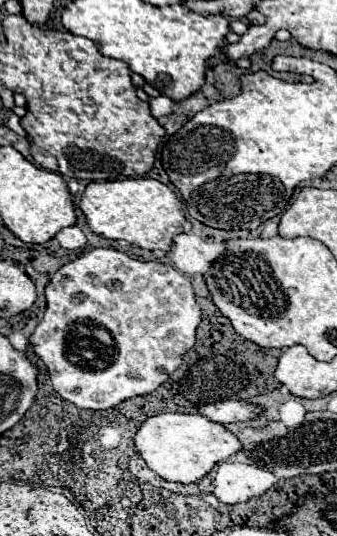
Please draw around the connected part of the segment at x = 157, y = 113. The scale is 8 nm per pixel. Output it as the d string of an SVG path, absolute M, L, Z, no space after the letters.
M153 97L153 99L149 99L149 107L151 107L153 117L161 117L161 115L169 115L173 111L173 101L169 101L167 97Z

